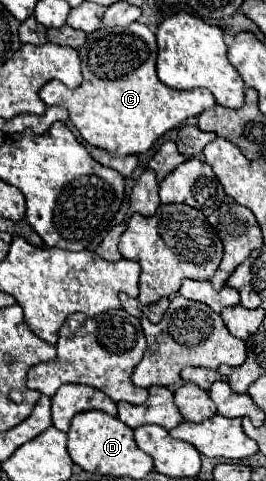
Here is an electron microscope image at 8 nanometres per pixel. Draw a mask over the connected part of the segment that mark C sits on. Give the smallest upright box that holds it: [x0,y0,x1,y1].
[40,22,214,156]

